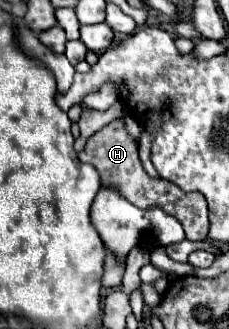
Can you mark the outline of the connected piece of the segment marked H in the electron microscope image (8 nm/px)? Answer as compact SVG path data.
M114 119L110 125L96 131L88 139L86 149L82 153L78 153L78 159L82 163L92 163L100 171L102 183L104 185L114 185L136 207L140 207L140 209L158 207L158 209L166 211L168 215L176 217L182 223L184 231L186 231L186 239L202 241L202 239L208 237L208 205L206 205L206 197L202 193L184 193L180 187L176 187L174 183L170 183L166 179L150 177L144 171L142 161L138 157L138 139L134 139L126 131L126 123L122 119Z

